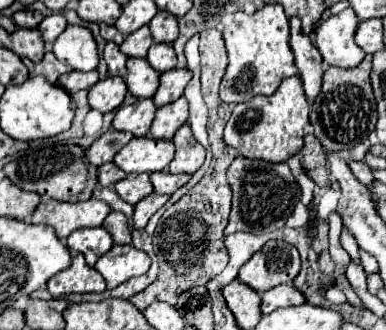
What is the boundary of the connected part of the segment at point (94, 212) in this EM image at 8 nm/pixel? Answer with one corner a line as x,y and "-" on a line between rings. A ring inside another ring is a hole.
42,199
34,209
30,223
50,225
54,227
58,239
66,239
76,229
100,227
108,213
110,207
98,199
88,199
78,203

